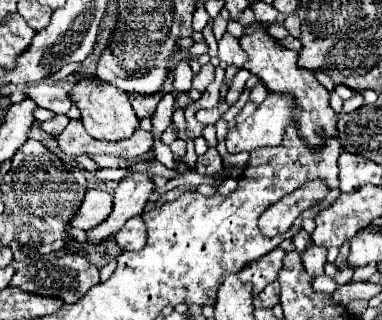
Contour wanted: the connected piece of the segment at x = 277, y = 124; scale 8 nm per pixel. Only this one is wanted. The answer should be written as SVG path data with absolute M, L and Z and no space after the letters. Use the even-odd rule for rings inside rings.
M268 93L264 103L244 121L234 125L226 135L228 153L254 151L266 145L280 145L284 129L300 117L300 107L288 93Z

